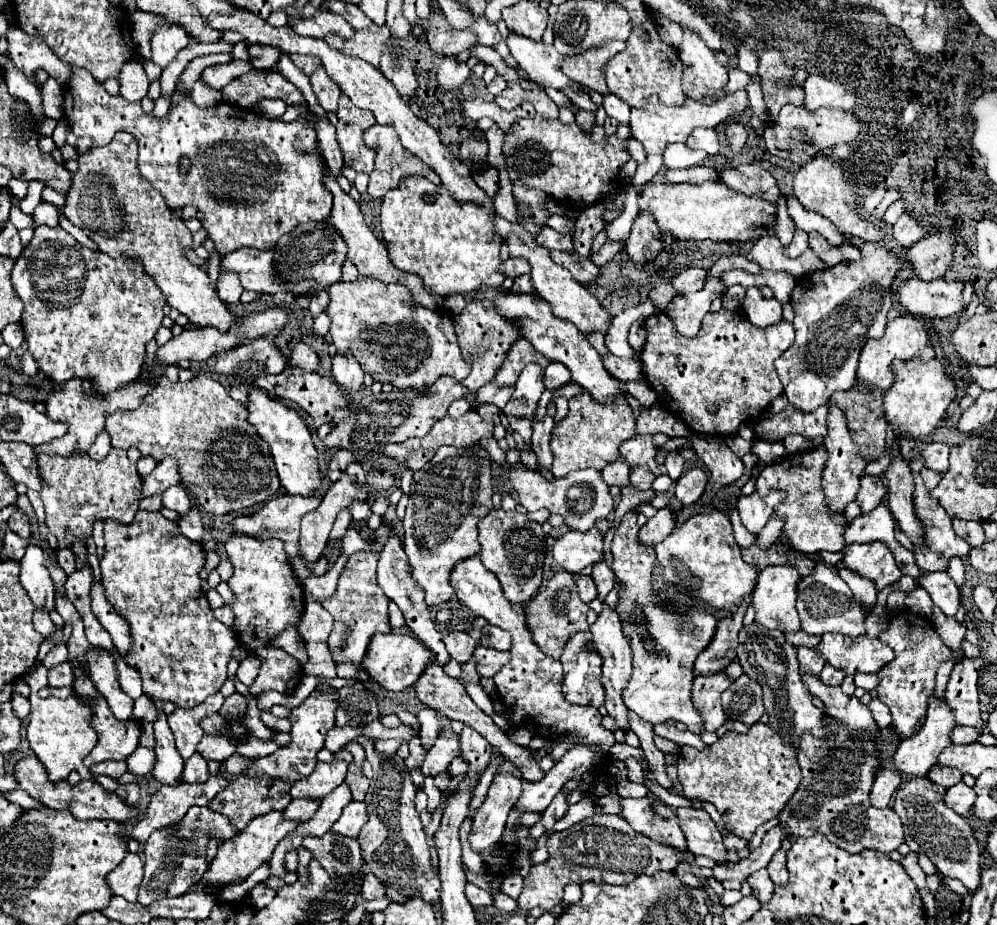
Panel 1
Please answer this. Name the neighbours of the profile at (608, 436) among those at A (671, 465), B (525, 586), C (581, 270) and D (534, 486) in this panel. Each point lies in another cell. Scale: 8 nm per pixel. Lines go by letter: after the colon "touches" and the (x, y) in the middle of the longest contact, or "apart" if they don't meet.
A: apart
B: apart
C: apart
D: touches (579, 470)

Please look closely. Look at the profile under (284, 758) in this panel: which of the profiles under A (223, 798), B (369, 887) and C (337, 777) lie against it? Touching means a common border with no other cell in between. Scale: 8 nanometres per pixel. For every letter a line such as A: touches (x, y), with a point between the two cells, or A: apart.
A: touches (260, 777)
B: apart
C: touches (306, 776)

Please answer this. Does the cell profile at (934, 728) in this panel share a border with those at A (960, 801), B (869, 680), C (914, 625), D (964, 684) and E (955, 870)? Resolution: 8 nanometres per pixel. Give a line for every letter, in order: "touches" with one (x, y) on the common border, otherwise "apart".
A: apart
B: apart
C: touches (921, 722)
D: touches (950, 710)
E: touches (916, 777)

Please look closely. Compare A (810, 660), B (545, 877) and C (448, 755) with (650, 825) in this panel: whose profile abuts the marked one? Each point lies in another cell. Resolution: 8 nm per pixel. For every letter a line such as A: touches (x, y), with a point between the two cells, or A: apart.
A: apart
B: touches (648, 836)
C: apart

